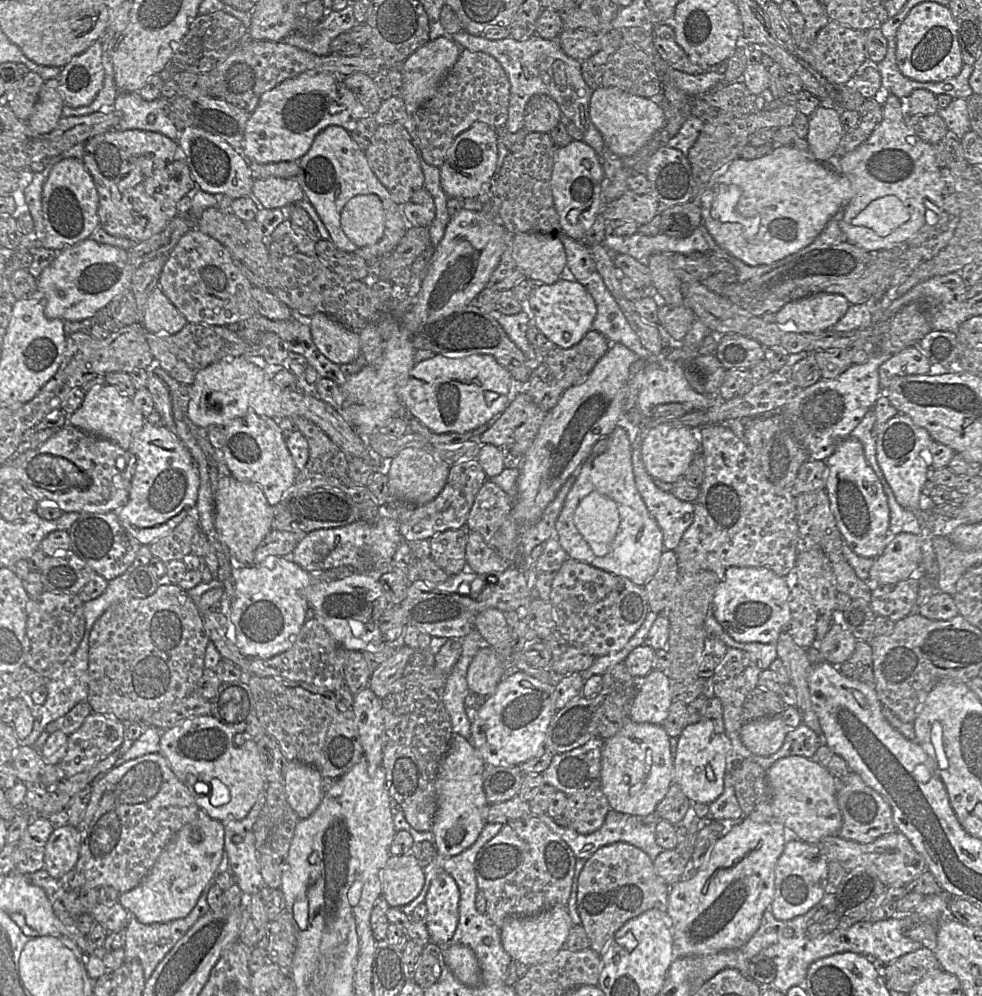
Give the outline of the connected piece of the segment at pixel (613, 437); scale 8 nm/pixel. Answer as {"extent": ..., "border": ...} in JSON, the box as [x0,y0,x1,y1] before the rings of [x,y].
{"extent":[555,426,664,586],"border":[[[616,426],[608,438],[606,451],[588,457],[578,469],[577,479],[568,492],[555,523],[555,535],[569,558],[644,586],[658,569],[664,550],[663,535],[637,489],[632,468],[631,442],[626,430]]]}

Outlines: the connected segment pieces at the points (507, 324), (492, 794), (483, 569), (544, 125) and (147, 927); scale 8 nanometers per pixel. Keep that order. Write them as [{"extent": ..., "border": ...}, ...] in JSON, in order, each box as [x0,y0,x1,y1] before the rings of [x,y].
[{"extent":[490,311,539,371],"border":[[[497,311],[490,312],[503,327],[509,338],[523,352],[527,359],[528,367],[533,371],[539,364],[534,360],[534,355],[530,343],[527,339],[527,328],[530,320],[529,315],[521,311],[515,315],[505,315]]]},{"extent":[483,765,524,804],"border":[[[486,765],[483,770],[483,790],[488,804],[507,801],[518,794],[524,774],[519,766]]]},{"extent":[465,531,518,576],"border":[[[468,531],[465,558],[468,569],[481,576],[500,575],[510,566],[518,566],[501,558],[476,531]]]},{"extent":[524,95,562,133],"border":[[[535,95],[527,102],[524,128],[527,132],[549,133],[562,121],[558,104],[546,95]]]},{"extent":[123,877,215,980],"border":[[[214,877],[203,889],[200,898],[191,912],[184,918],[179,918],[166,923],[142,924],[133,915],[128,914],[127,925],[123,931],[124,945],[124,961],[137,960],[143,968],[144,978],[147,980],[153,973],[159,962],[174,947],[174,945],[184,936],[190,927],[208,911],[210,911],[207,903],[207,894],[209,889],[215,885]]]}]

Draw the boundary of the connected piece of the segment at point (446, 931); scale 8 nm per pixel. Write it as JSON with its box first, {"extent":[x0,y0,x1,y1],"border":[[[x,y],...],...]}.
{"extent":[424,871,460,944],"border":[[[442,871],[432,880],[424,904],[427,907],[425,925],[431,942],[450,944],[459,921],[460,892],[455,880]]]}

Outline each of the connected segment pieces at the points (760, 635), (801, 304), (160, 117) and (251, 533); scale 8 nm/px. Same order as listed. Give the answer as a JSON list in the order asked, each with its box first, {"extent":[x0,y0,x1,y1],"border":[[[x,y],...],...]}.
[{"extent":[711,567,790,643],"border":[[[729,567],[718,585],[711,613],[724,631],[737,642],[776,643],[779,634],[789,627],[790,587],[784,576],[766,567]]]},{"extent":[775,293,851,333],"border":[[[818,293],[786,304],[775,314],[781,330],[812,333],[832,328],[851,304],[841,294]]]},{"extent":[112,91,179,141],"border":[[[119,91],[112,107],[120,116],[116,128],[159,132],[177,141],[179,128],[173,120],[173,112],[166,114],[164,111],[164,107],[168,105],[167,100],[160,97],[153,101],[147,101],[139,92]]]},{"extent":[214,476,274,566],"border":[[[233,476],[220,477],[214,493],[214,527],[217,540],[227,546],[237,566],[255,565],[255,550],[272,530],[273,517],[274,509],[259,486]]]}]

